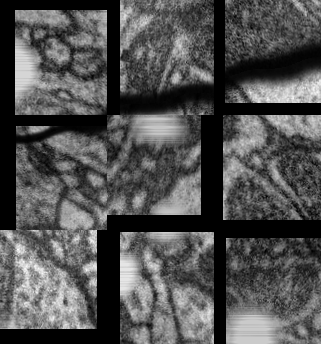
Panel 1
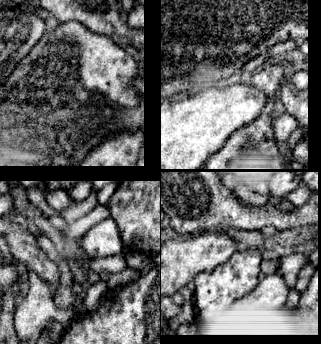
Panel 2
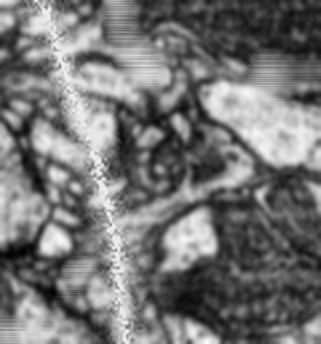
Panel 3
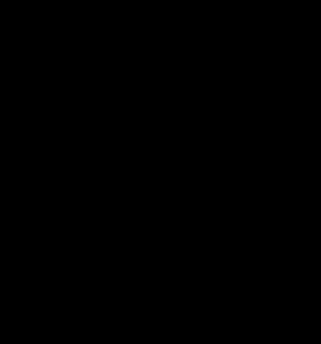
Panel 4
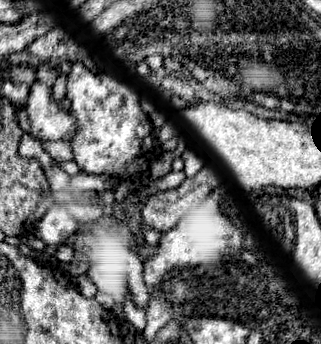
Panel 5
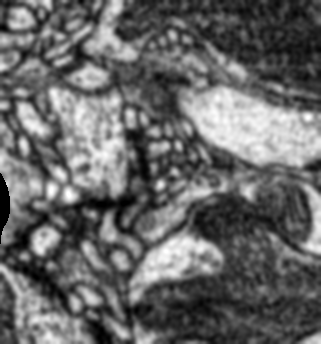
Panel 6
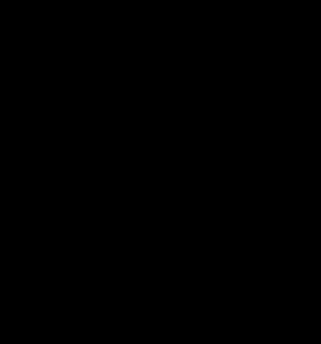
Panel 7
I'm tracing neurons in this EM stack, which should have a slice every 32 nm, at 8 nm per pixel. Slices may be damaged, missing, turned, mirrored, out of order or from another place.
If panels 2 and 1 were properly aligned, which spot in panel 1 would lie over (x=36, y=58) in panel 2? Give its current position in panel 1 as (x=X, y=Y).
(x=274, y=197)

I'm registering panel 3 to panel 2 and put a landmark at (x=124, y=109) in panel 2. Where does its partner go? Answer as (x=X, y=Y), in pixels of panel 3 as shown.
(x=177, y=279)

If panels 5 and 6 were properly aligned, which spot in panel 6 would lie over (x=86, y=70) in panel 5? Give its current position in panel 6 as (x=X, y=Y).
(x=66, y=90)

